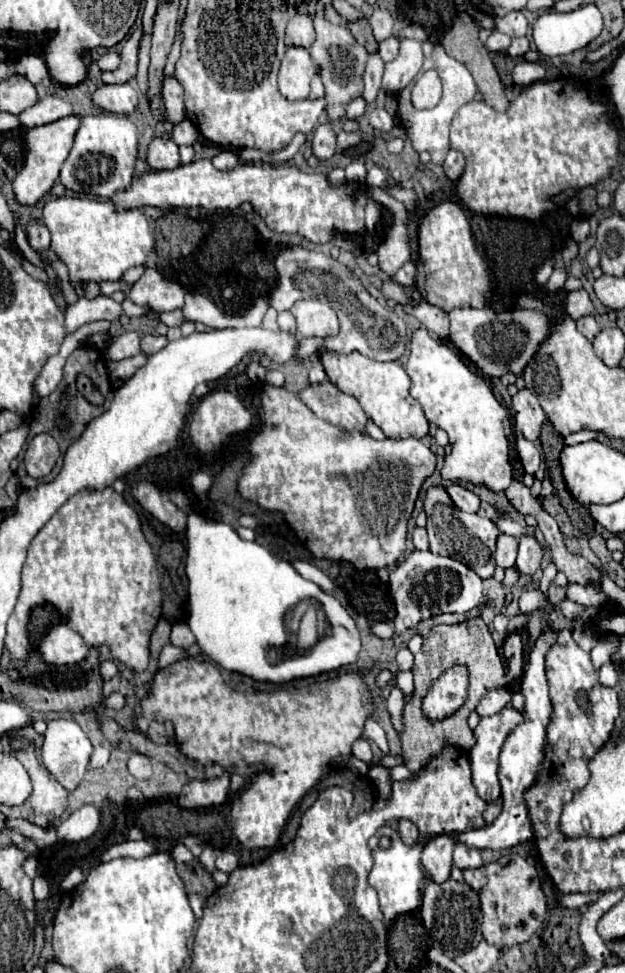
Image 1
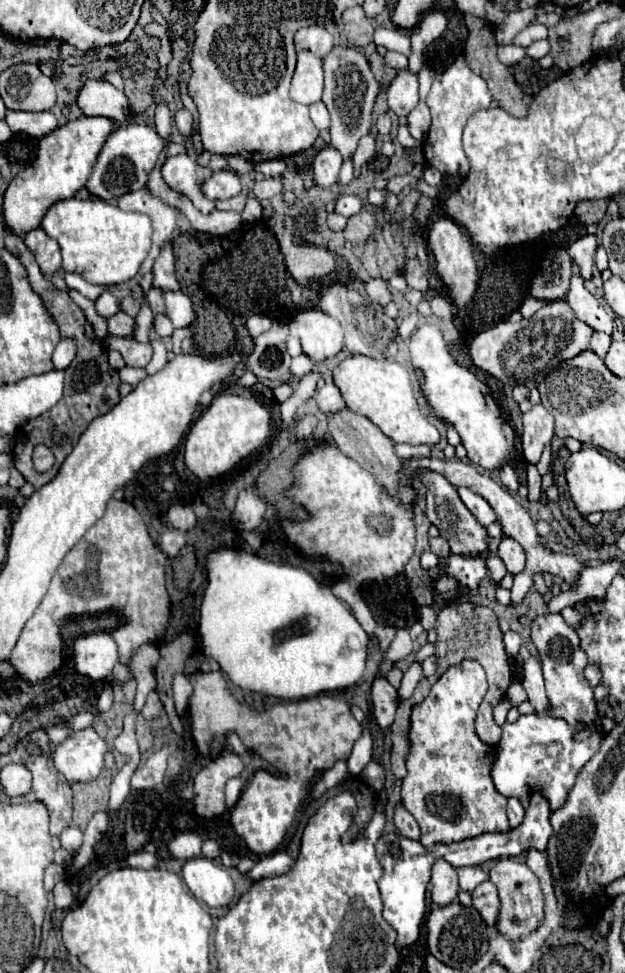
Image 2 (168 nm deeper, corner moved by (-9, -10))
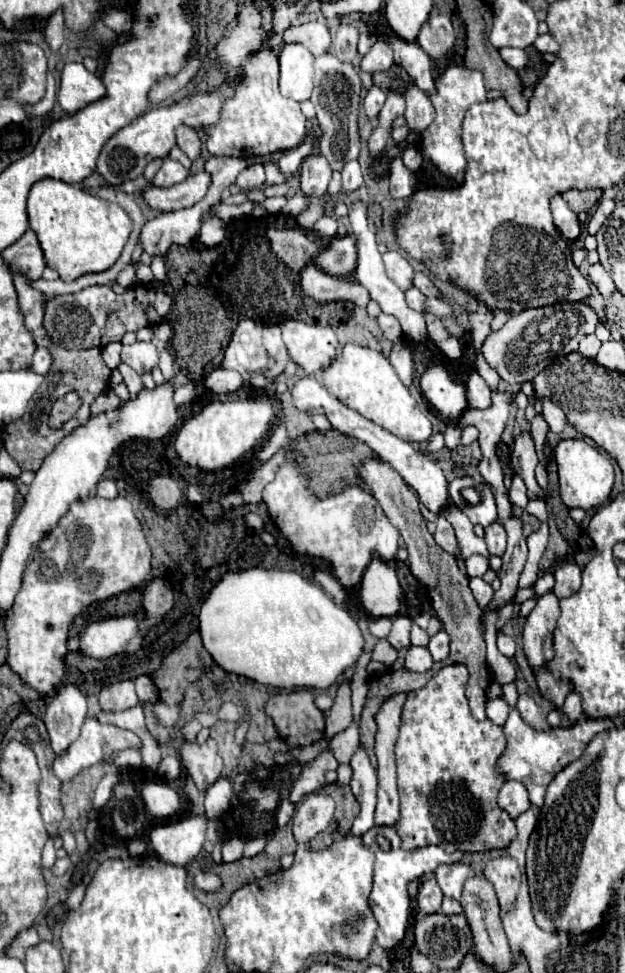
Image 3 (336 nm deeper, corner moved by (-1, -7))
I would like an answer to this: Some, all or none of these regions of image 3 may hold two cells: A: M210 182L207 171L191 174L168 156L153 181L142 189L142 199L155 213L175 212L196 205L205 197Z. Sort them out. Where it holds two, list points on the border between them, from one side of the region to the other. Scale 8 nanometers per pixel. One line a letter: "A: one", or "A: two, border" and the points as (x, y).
A: two, border (190, 173), (183, 181), (172, 186), (160, 187), (150, 184)

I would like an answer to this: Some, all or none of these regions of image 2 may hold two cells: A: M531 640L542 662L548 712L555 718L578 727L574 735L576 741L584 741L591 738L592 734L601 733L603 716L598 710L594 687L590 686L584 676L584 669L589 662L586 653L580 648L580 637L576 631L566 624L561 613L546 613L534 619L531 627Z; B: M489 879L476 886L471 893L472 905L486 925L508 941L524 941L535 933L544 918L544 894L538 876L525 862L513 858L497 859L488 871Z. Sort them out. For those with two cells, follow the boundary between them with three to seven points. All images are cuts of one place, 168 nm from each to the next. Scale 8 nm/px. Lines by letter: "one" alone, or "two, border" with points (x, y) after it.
A: one
B: two, border (489, 878), (495, 886), (498, 899), (498, 912), (493, 928)

